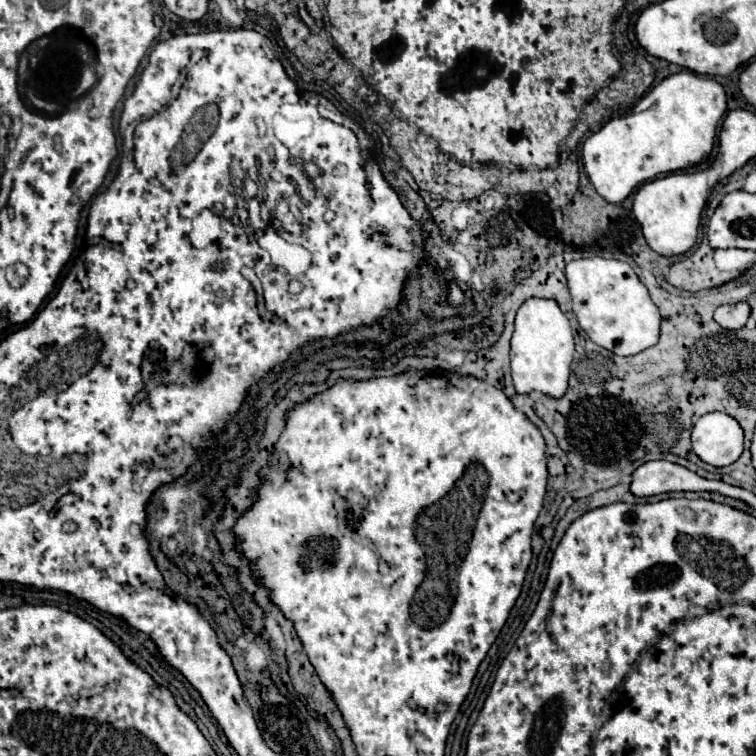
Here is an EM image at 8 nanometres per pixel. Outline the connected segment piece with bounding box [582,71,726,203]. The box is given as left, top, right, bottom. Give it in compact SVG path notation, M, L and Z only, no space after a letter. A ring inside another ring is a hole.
M680 71L668 75L654 85L626 115L610 119L600 131L592 133L582 147L582 163L588 179L596 187L598 195L608 203L622 203L636 187L654 179L660 173L672 173L688 169L706 159L714 147L716 125L726 111L726 93L720 83L694 71Z

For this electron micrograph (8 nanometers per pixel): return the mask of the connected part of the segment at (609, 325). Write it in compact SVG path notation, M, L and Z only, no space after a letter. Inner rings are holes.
M602 257L570 261L566 265L566 279L574 301L574 313L590 341L614 355L636 355L658 343L658 307L628 263Z

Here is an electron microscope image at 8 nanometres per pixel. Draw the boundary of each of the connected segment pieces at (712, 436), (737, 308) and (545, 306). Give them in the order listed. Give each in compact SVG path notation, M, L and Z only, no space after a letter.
M724 413L702 415L692 429L692 449L708 465L726 467L742 455L742 427Z
M736 303L736 305L718 307L714 313L714 319L724 329L740 329L740 327L744 327L748 315L750 315L748 303Z
M528 299L514 323L512 335L512 379L520 395L530 395L532 391L542 393L552 399L560 399L568 389L570 365L574 355L574 335L566 315L560 311L558 303L552 299Z

